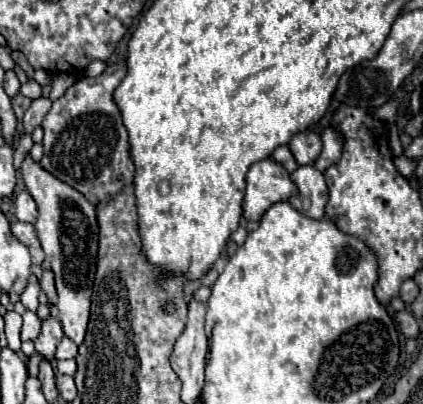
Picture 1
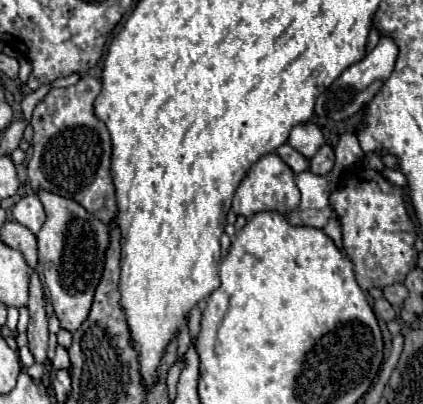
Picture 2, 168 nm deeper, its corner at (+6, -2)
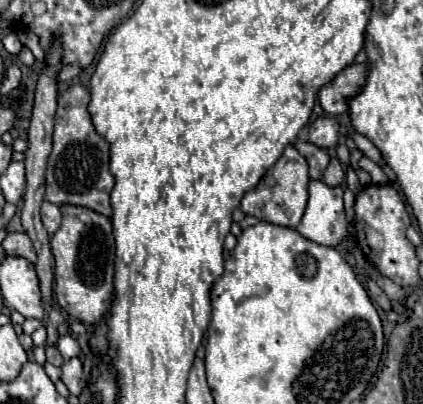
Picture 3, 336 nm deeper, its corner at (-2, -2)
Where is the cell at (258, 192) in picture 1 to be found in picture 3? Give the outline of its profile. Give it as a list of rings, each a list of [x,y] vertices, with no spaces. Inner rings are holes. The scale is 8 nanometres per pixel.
[[[288,145],[282,157],[260,179],[260,183],[242,197],[242,211],[262,221],[294,229],[300,223],[308,203],[308,183],[310,183],[310,175],[308,175],[306,159],[296,151],[294,145]]]

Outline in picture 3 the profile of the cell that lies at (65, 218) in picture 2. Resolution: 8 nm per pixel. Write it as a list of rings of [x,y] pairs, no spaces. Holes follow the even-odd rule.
[[[64,205],[62,227],[52,235],[50,245],[56,259],[54,267],[54,293],[60,307],[84,325],[98,323],[108,311],[112,297],[112,273],[114,273],[114,235],[108,217],[74,205]]]

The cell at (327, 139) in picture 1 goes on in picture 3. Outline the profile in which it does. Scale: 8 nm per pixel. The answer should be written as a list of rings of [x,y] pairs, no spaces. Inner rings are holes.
[[[332,159],[330,165],[328,165],[328,169],[324,171],[322,181],[324,181],[328,187],[342,187],[342,185],[344,185],[344,179],[346,179],[344,167],[340,165],[338,159]]]

